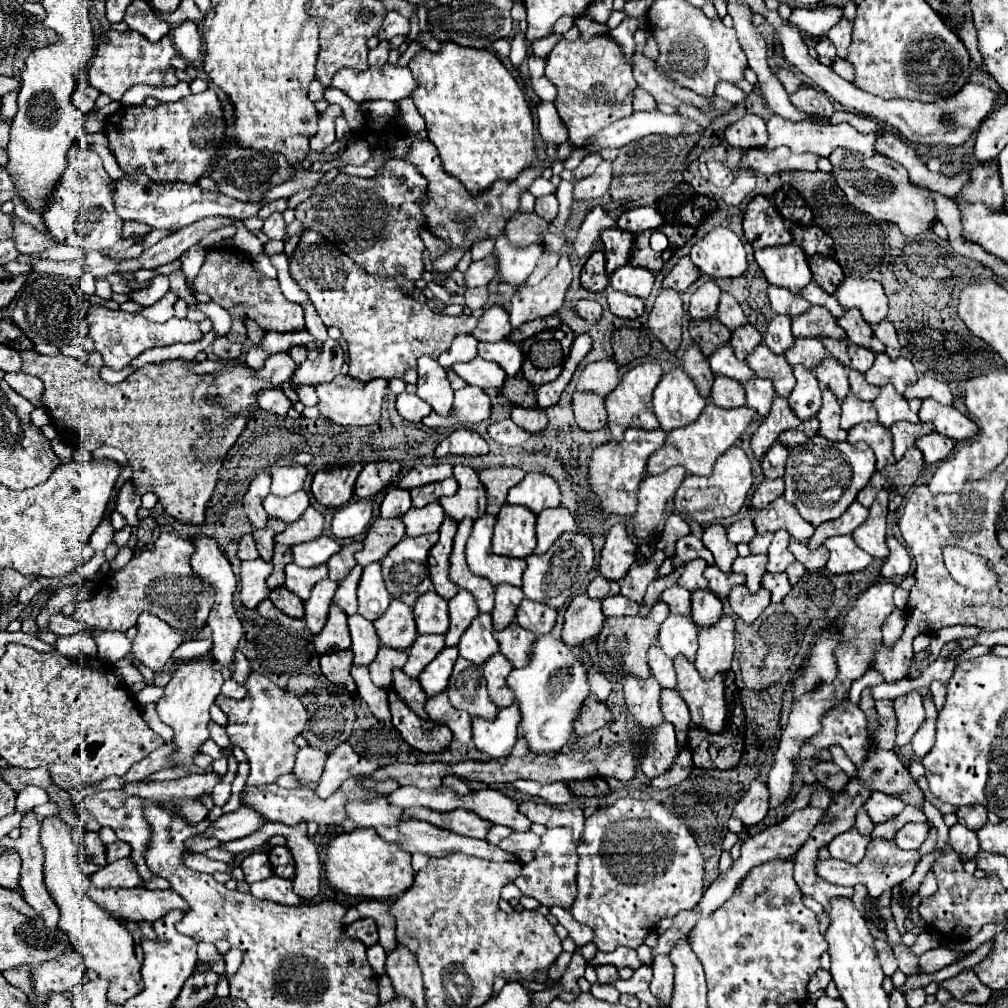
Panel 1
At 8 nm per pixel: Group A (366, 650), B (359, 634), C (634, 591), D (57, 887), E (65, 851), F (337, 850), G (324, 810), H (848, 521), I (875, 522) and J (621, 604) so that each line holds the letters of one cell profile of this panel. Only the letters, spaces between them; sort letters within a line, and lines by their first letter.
A B
C
D E
F
G
H
I
J

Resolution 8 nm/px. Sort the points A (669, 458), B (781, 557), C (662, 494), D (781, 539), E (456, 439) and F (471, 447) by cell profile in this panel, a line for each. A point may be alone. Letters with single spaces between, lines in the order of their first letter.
A
B D
C
E F

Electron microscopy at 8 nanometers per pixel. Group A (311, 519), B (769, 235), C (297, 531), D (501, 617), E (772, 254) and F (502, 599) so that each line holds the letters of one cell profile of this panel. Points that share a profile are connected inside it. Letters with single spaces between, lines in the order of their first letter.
A C
B
D F
E

